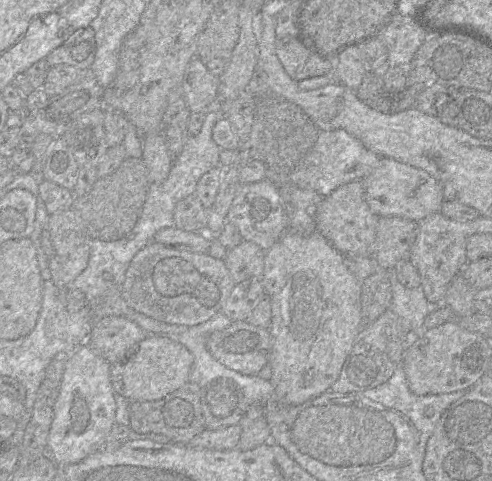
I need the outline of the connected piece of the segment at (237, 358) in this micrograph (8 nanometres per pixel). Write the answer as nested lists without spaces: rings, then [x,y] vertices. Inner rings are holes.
[[[240,320],[211,333],[206,345],[225,367],[244,375],[257,375],[269,362],[271,335],[269,329]]]

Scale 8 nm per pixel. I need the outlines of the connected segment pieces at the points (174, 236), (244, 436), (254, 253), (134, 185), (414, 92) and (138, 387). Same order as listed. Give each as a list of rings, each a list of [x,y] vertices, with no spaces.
[[[173,226],[159,230],[154,236],[154,241],[175,249],[208,253],[211,236],[207,233],[189,232]]]
[[[250,404],[239,424],[241,436],[237,444],[240,450],[251,450],[259,445],[271,442],[271,433],[261,404]]]
[[[246,240],[227,252],[224,260],[235,284],[261,279],[265,252],[254,242]]]
[[[127,157],[115,172],[98,179],[88,194],[75,197],[72,208],[81,216],[91,239],[116,241],[130,233],[138,222],[150,186],[149,172],[144,160]]]
[[[368,71],[355,92],[369,107],[382,113],[395,114],[415,108],[415,101],[424,87],[426,86],[408,86],[402,94],[390,95],[384,91],[379,76],[373,71]]]
[[[152,335],[133,348],[125,362],[111,365],[110,380],[115,393],[130,401],[157,401],[189,382],[192,353],[175,338]]]

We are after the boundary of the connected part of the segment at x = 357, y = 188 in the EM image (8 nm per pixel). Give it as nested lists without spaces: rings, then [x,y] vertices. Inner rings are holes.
[[[362,180],[343,184],[324,197],[317,212],[317,231],[343,255],[371,256],[379,216],[369,207]]]

